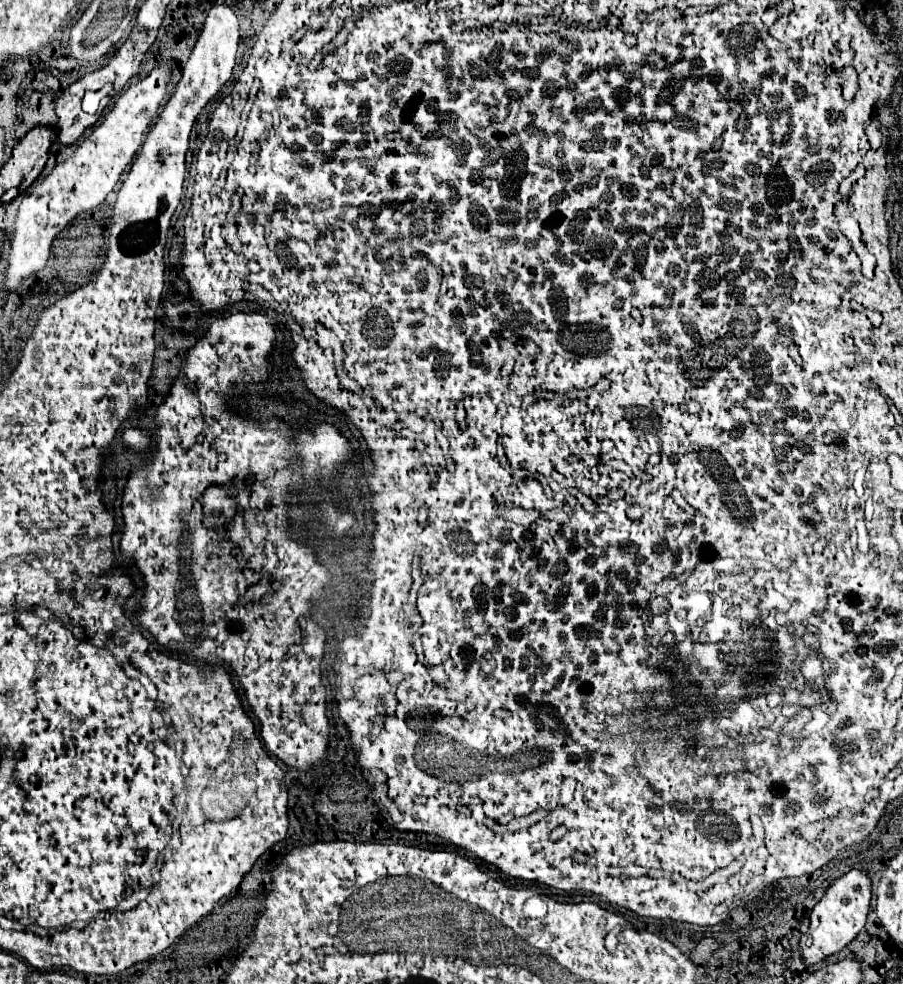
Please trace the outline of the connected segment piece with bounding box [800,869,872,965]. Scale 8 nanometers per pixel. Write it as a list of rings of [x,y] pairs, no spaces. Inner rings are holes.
[[[852,869],[844,877],[840,877],[820,903],[810,913],[810,929],[800,937],[800,957],[804,965],[816,965],[826,957],[842,951],[866,925],[866,915],[870,909],[870,879],[864,871]]]

